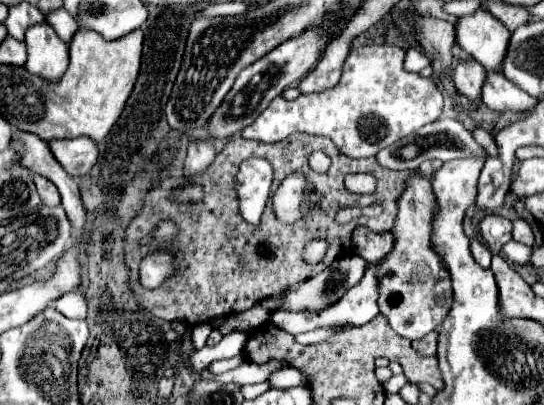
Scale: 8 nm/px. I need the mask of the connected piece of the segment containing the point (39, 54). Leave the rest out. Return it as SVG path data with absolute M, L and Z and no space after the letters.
M48 23L30 25L26 29L28 61L30 73L58 81L68 67L68 45L60 41L56 31Z

